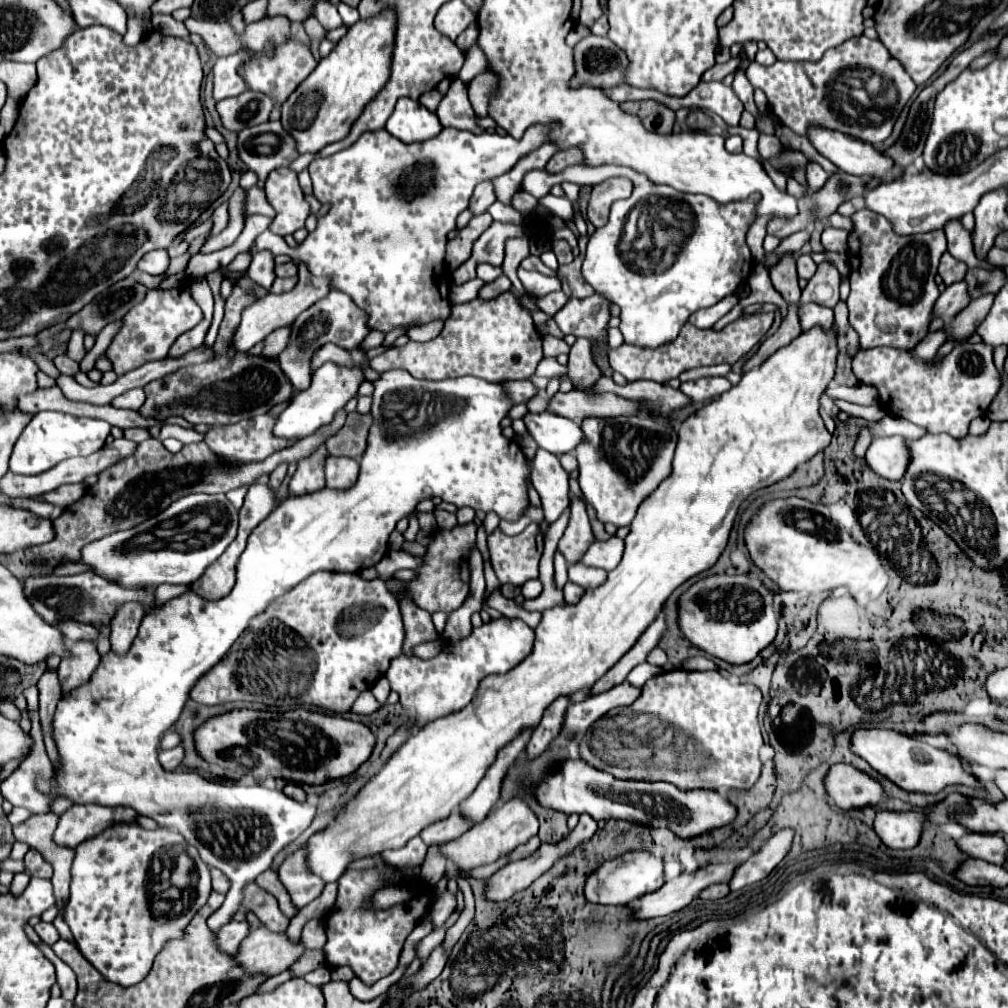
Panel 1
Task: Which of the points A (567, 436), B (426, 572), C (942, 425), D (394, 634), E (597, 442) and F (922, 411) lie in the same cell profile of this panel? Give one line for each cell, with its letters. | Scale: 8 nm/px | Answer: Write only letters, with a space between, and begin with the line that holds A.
A
B
C F
D
E

